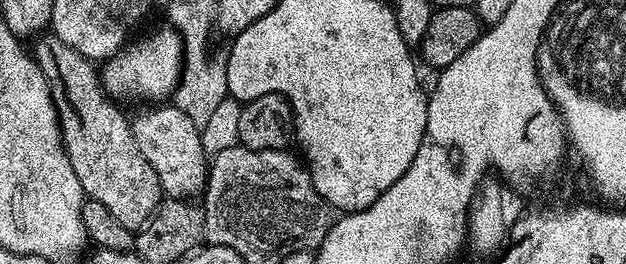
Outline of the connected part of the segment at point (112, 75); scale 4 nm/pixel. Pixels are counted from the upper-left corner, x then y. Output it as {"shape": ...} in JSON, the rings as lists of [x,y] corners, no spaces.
{"shape":[[[171,26],[160,28],[141,40],[133,39],[123,50],[111,56],[102,64],[102,85],[107,95],[113,98],[120,96],[138,96],[144,102],[160,102],[171,97],[180,81],[184,46],[180,35]]]}

